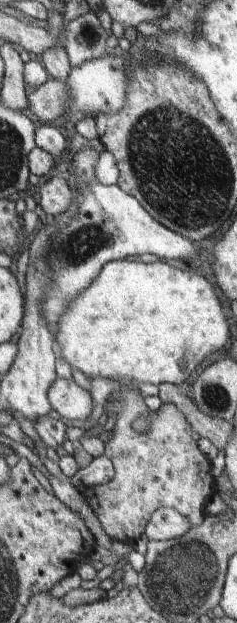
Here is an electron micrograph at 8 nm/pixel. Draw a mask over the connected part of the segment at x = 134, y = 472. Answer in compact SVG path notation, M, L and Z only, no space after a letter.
M139 390L120 391L111 393L112 407L106 411L113 422L114 434L105 444L104 455L109 457L116 469L115 477L105 485L93 486L83 491L88 504L94 509L96 517L103 524L103 529L113 541L134 544L149 523L149 517L161 508L173 508L190 519L193 526L203 525L207 516L207 505L216 493L215 479L211 475L210 460L197 447L193 439L192 425L186 415L174 403L161 403L155 411L145 411L149 416L149 427L146 431L135 431L135 395L141 395Z

